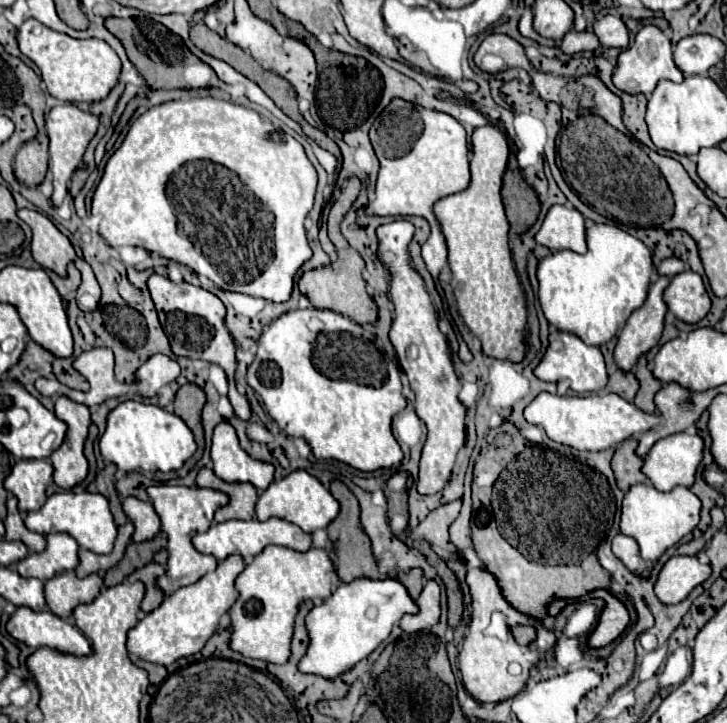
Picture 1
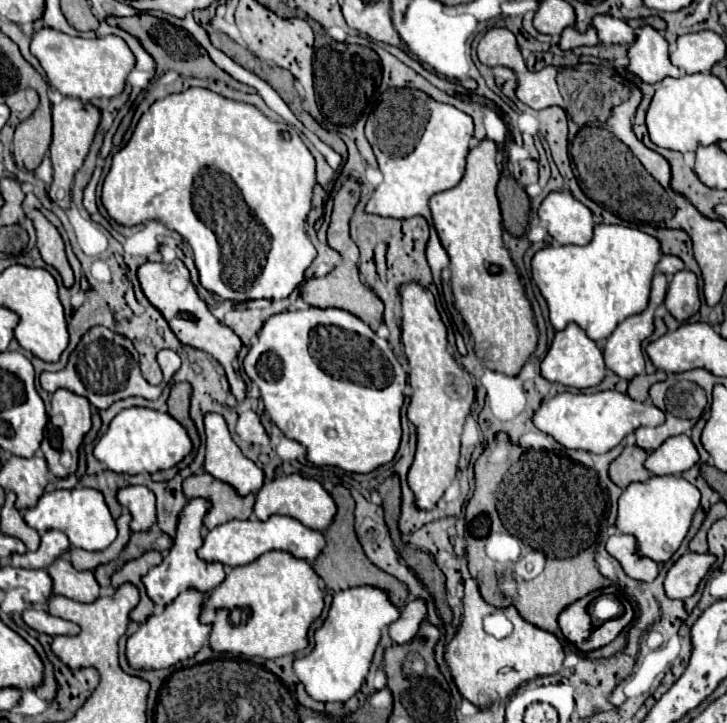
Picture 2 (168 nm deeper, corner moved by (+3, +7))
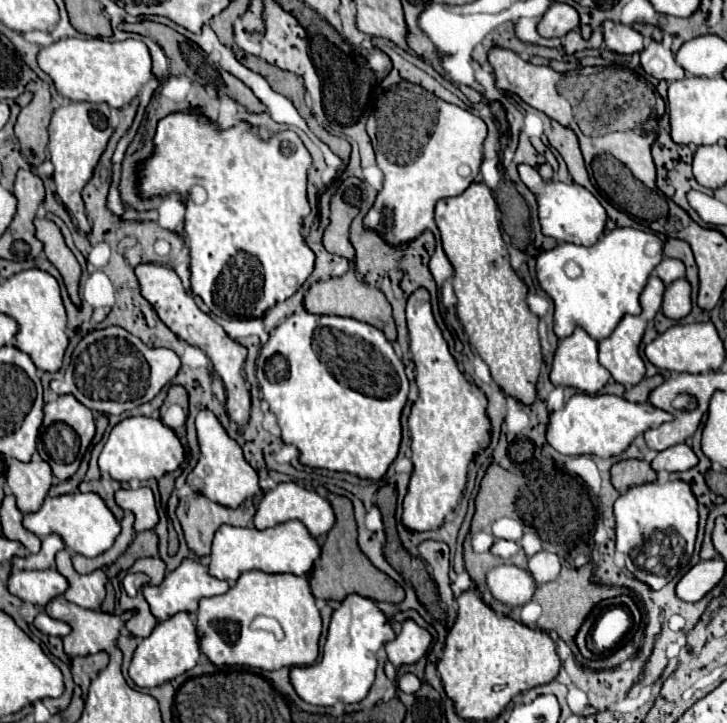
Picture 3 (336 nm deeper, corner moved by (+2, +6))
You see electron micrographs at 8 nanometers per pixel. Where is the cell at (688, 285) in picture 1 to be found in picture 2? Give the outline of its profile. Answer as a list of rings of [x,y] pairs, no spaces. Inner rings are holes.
[[[680,270],[672,276],[672,282],[664,300],[668,312],[684,322],[692,318],[700,310],[700,294],[698,294],[698,278],[690,270]]]

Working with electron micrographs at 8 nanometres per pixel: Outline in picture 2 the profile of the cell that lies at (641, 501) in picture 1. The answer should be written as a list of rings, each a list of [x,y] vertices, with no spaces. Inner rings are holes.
[[[650,476],[644,482],[634,482],[624,488],[618,500],[616,528],[632,534],[638,540],[638,550],[654,562],[666,562],[684,540],[692,516],[700,506],[700,492],[682,476]]]

